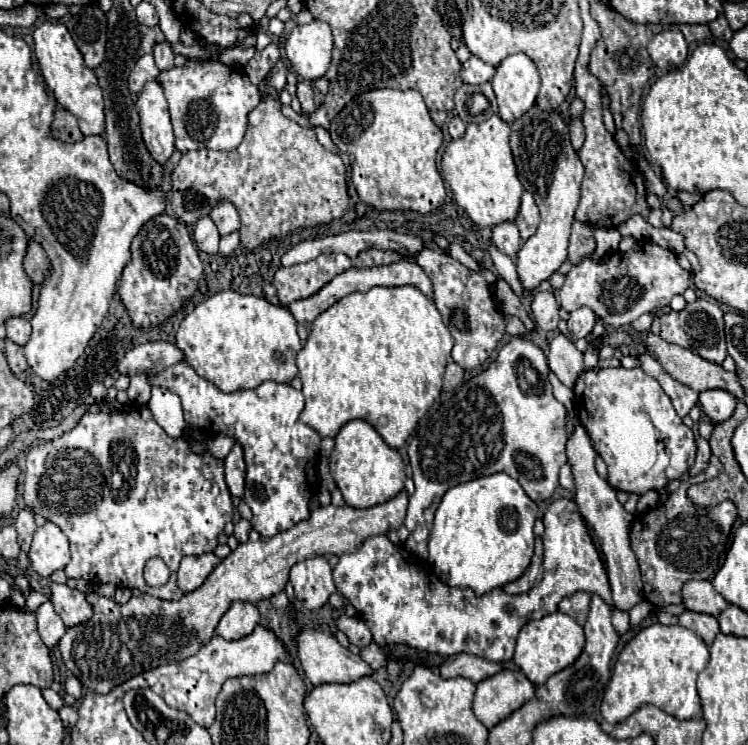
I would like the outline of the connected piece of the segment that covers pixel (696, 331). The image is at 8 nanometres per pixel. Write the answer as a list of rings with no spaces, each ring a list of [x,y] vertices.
[[[698,298],[696,302],[688,304],[682,312],[670,312],[662,316],[662,338],[666,342],[678,344],[682,348],[692,350],[698,356],[704,356],[710,362],[722,364],[726,358],[726,342],[724,342],[724,312],[718,302],[708,298]]]

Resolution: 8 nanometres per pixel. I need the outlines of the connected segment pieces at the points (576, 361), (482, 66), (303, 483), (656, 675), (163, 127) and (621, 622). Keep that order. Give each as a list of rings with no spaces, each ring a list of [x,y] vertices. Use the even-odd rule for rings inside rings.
[[[558,334],[550,342],[550,352],[548,352],[548,366],[550,370],[558,376],[558,380],[566,388],[574,388],[576,378],[584,372],[584,362],[582,362],[582,352],[574,348],[574,344]]]
[[[470,56],[470,58],[462,64],[460,78],[462,78],[462,82],[466,82],[466,84],[482,84],[482,82],[492,80],[494,72],[496,72],[494,66],[482,62],[482,60],[476,58],[476,56]]]
[[[178,362],[150,376],[150,382],[180,396],[186,424],[198,428],[198,420],[204,420],[214,434],[230,434],[242,444],[246,460],[244,502],[254,514],[250,524],[258,534],[270,538],[310,518],[310,486],[306,476],[312,458],[320,450],[320,434],[298,418],[304,408],[302,392],[294,390],[290,384],[264,382],[254,390],[226,394],[212,382],[200,378],[186,362]]]
[[[660,622],[642,628],[620,652],[610,684],[606,688],[600,712],[606,722],[620,724],[640,706],[652,704],[678,720],[696,718],[702,714],[700,698],[696,692],[696,678],[710,660],[708,646],[692,630],[676,624],[664,626]]]
[[[152,80],[138,94],[136,110],[140,116],[140,132],[142,140],[150,152],[150,156],[164,164],[174,152],[174,134],[168,114],[168,104],[160,82]]]
[[[612,608],[612,622],[620,636],[624,636],[628,632],[628,612],[620,612],[620,610]]]

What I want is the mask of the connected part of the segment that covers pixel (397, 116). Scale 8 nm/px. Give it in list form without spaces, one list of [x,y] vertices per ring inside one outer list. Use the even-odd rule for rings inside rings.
[[[370,90],[346,104],[330,124],[334,144],[350,156],[352,184],[358,196],[378,210],[414,210],[428,214],[446,198],[436,168],[442,132],[432,122],[418,90]]]

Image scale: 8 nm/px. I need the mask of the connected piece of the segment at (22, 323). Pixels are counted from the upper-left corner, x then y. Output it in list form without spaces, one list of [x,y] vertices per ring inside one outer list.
[[[8,318],[6,320],[6,338],[16,342],[18,346],[24,346],[30,338],[30,322],[26,318]]]

